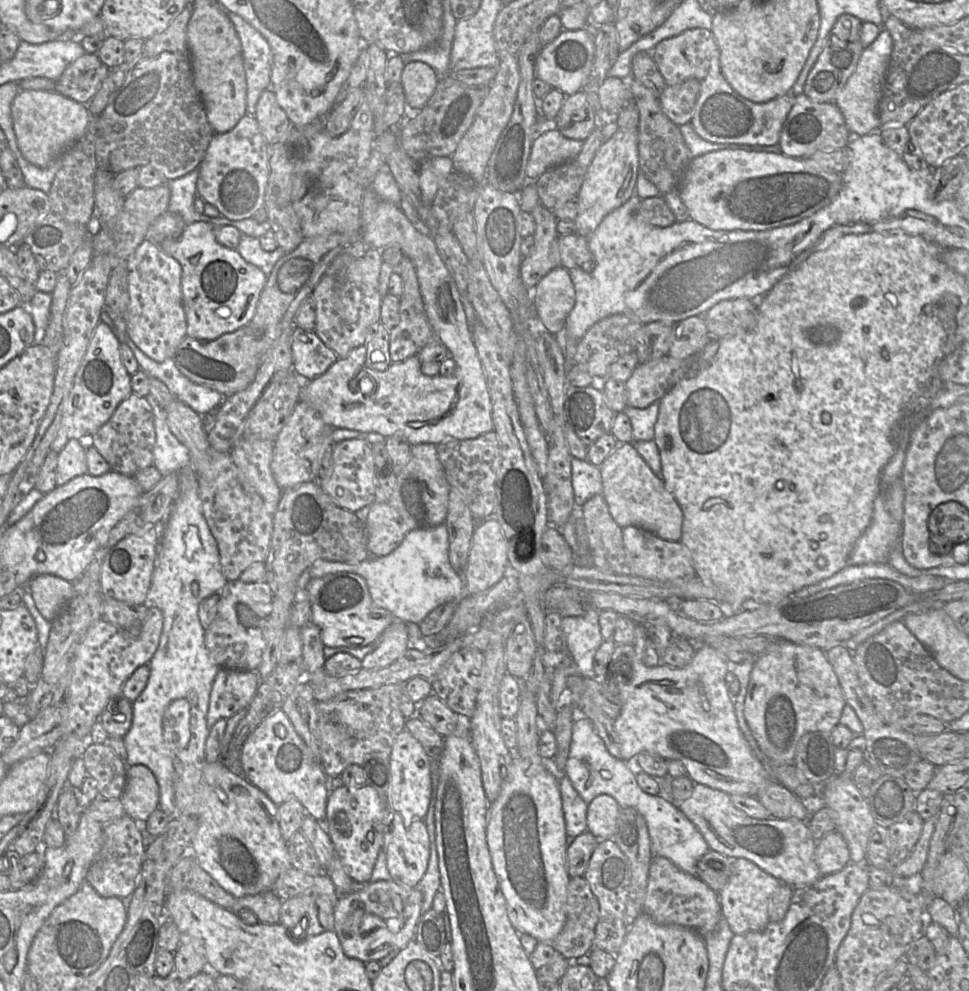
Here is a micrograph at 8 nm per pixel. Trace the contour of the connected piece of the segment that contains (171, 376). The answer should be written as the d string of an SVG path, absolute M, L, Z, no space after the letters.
M127 336L125 343L132 350L140 370L163 382L176 399L201 415L213 412L224 399L219 391L197 384L180 372L172 358L156 362L144 354Z

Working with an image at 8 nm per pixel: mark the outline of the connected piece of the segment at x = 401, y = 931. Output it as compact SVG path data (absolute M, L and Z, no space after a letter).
M378 880L368 882L356 891L346 895L339 895L334 907L334 932L337 934L344 953L363 963L379 961L392 951L400 951L411 940L416 932L418 920L421 916L422 893L416 887L406 887L393 880Z

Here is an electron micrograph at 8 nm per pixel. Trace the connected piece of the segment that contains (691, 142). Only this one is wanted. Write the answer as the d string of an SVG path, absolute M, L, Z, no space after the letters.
M691 122L679 126L679 129L689 151L690 159L702 156L709 152L720 150L744 150L750 152L781 153L781 148L778 143L775 145L766 146L739 143L712 143L706 141L697 134Z

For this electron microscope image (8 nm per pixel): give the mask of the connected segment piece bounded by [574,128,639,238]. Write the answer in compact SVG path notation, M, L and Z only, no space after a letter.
M621 129L603 142L588 166L578 193L579 209L575 218L576 233L588 238L610 212L636 194L639 175L638 129Z

